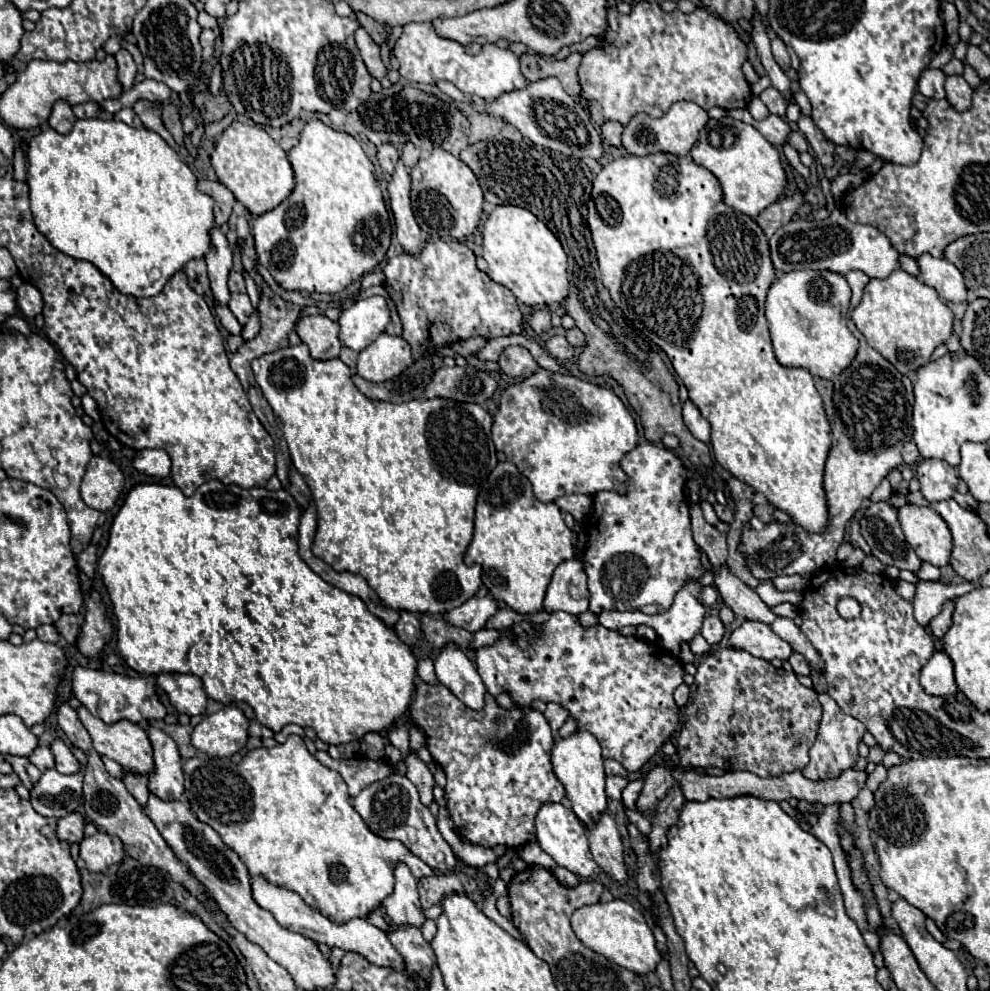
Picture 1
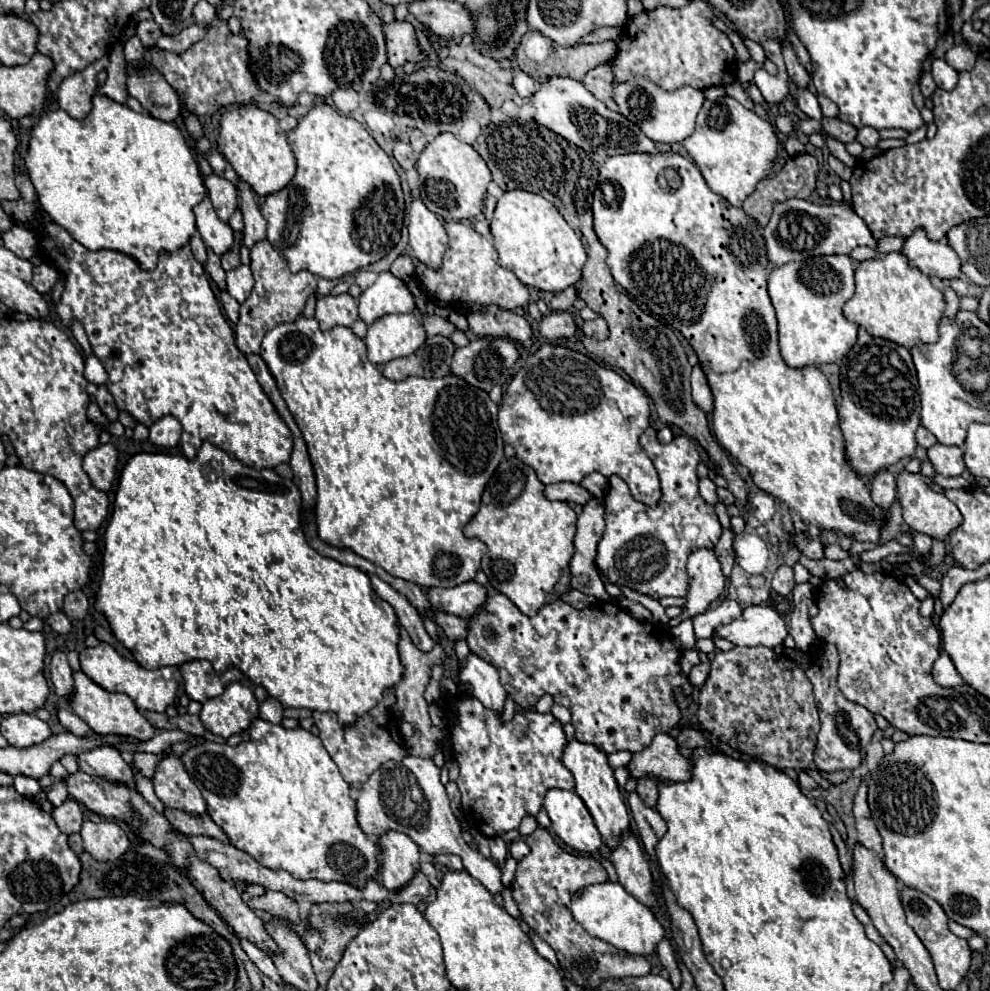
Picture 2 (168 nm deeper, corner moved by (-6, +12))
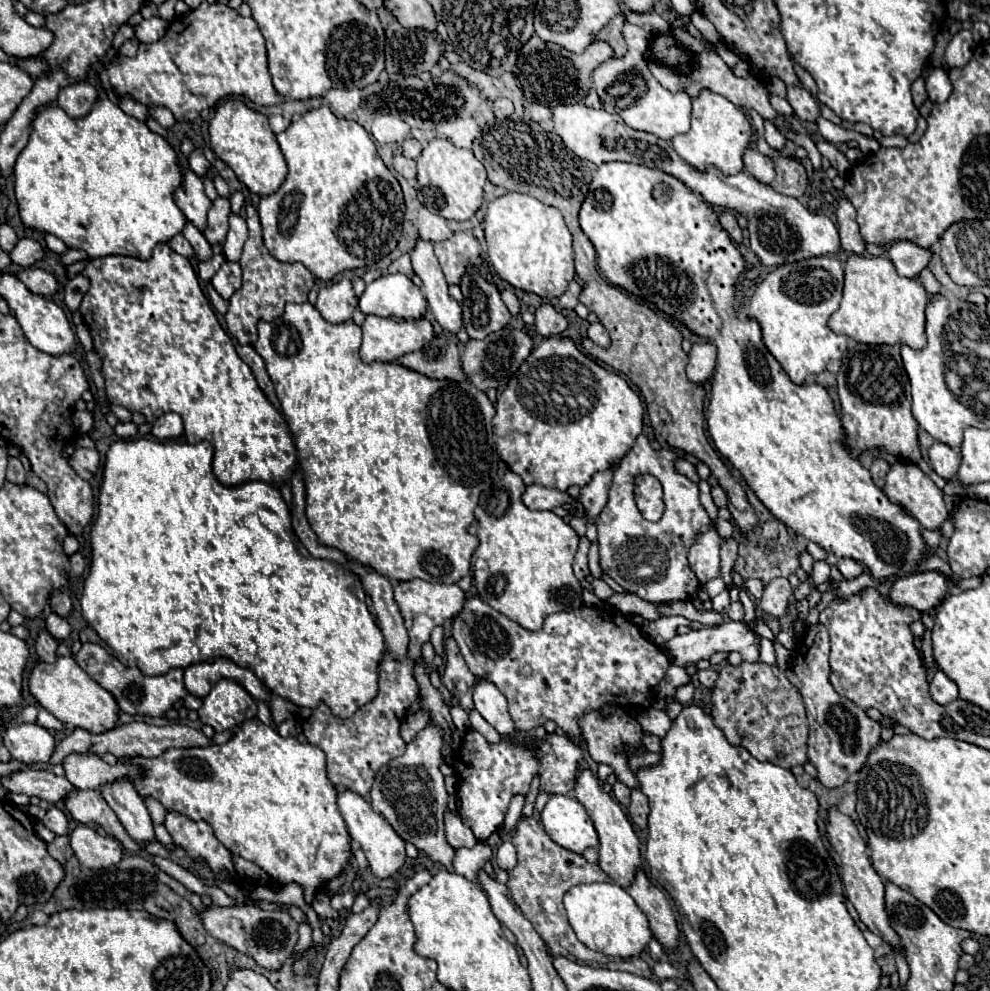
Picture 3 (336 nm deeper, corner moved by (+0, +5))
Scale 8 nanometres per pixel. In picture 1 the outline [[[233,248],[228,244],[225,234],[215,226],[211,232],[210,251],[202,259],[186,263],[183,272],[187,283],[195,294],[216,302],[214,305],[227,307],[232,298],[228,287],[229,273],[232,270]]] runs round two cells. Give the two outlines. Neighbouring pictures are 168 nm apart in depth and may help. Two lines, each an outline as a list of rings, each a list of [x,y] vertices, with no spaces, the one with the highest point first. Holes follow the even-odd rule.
[[[215,226],[211,232],[210,251],[204,257],[211,283],[210,299],[214,305],[227,307],[232,298],[228,287],[229,273],[232,270],[233,248],[228,244],[225,234]]]
[[[204,258],[193,259],[186,263],[183,272],[186,274],[187,283],[189,283],[191,290],[194,290],[195,294],[201,295],[205,299],[210,298],[211,283]]]

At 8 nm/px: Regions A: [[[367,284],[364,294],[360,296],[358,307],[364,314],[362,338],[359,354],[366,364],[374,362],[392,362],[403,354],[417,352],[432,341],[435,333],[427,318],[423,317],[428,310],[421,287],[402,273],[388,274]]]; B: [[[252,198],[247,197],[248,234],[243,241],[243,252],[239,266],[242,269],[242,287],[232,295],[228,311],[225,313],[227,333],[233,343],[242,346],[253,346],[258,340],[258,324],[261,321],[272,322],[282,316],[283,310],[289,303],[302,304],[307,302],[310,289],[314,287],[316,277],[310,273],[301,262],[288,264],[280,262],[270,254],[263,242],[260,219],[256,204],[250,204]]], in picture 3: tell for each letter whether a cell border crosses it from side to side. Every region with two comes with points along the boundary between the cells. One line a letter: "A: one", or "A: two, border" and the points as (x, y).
A: two, border (365, 317), (371, 314), (384, 317), (393, 316), (395, 318), (422, 317)
B: one

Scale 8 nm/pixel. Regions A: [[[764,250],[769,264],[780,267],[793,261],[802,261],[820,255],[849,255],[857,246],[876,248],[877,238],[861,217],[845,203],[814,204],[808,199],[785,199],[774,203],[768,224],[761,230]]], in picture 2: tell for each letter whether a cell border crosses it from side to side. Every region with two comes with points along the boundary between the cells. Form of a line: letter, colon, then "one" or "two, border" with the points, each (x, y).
A: one

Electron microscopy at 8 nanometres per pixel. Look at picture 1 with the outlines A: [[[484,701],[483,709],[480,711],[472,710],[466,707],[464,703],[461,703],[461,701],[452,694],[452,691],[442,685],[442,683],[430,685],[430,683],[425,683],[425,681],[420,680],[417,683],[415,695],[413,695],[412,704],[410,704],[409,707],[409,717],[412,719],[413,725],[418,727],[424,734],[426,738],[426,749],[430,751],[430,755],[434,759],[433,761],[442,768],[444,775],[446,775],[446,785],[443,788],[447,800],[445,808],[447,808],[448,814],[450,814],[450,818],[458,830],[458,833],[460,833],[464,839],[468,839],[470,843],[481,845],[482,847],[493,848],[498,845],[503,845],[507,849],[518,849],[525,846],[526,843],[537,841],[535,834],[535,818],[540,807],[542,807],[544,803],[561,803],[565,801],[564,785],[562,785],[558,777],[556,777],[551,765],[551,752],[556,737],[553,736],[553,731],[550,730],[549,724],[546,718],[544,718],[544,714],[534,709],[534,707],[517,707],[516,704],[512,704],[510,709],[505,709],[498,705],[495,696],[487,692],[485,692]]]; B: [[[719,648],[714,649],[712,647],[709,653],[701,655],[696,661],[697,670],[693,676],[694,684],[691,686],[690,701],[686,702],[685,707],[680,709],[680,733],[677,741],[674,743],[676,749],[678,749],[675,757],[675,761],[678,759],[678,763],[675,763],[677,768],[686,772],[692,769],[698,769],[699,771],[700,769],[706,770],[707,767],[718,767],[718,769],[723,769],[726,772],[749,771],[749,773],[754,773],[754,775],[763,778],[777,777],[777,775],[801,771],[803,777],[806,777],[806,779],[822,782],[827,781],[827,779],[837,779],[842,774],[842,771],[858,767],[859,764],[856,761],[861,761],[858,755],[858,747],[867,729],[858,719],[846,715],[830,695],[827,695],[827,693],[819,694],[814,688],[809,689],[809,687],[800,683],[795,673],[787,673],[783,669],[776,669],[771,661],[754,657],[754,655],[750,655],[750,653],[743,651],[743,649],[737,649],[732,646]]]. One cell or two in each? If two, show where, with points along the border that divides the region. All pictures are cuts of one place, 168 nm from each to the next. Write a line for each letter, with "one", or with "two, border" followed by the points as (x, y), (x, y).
A: one
B: two, border (818, 693), (821, 719), (815, 740), (808, 751), (808, 762), (801, 770)

